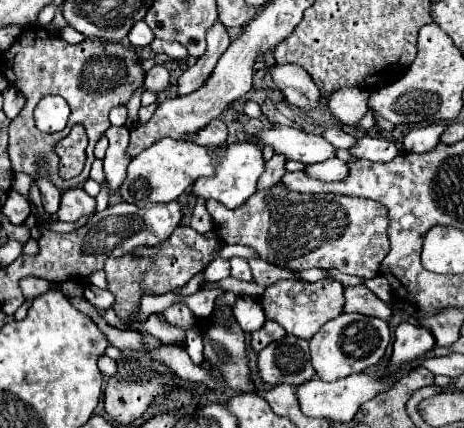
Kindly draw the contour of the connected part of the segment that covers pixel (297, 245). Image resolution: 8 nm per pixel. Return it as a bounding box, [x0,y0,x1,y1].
[207,185,389,279]

